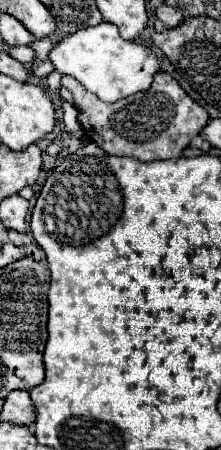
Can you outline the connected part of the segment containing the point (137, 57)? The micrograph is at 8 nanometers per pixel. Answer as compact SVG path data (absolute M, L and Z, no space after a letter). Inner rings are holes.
M107 21L65 37L49 53L49 59L57 71L75 77L87 91L95 93L105 103L115 103L139 91L147 91L151 87L153 75L161 69L161 61L151 49L135 41L121 39L117 27Z

